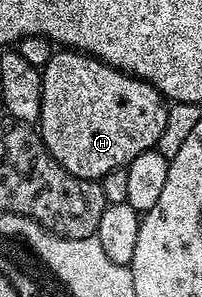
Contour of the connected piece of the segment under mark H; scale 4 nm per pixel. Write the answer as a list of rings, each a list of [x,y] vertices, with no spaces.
[[[72,49],[54,50],[51,61],[47,61],[47,65],[41,68],[41,117],[39,120],[39,134],[45,143],[45,148],[51,153],[51,157],[55,157],[55,161],[59,161],[59,165],[63,165],[63,169],[70,171],[75,177],[100,181],[104,175],[111,173],[111,169],[126,168],[135,157],[139,157],[139,153],[154,150],[158,141],[160,141],[160,134],[163,133],[167,122],[168,111],[169,108],[165,96],[160,95],[146,79],[136,79],[134,75],[129,75],[126,71],[115,69],[111,65],[107,65],[90,55],[84,55],[81,51]]]

